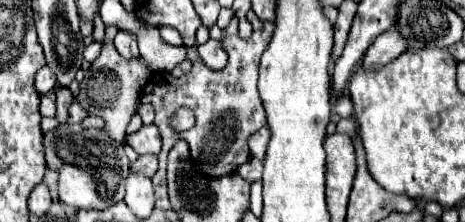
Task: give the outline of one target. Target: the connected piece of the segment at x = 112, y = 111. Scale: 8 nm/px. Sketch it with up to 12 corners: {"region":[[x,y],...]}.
{"region":[[112,51],[90,63],[76,101],[124,141],[150,71]]}

